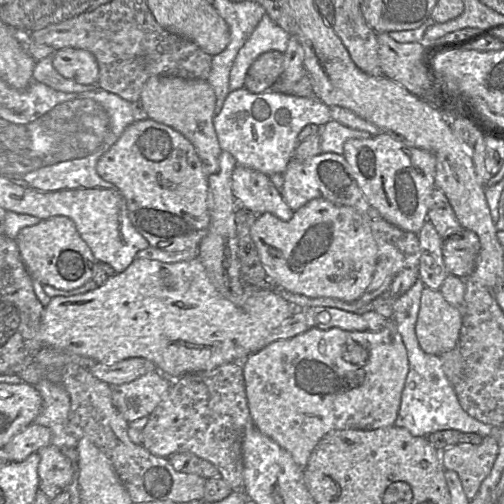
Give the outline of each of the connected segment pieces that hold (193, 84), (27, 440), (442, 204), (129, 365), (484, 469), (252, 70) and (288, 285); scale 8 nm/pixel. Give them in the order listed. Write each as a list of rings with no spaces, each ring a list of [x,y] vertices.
[[[152,76],[145,83],[138,103],[149,119],[170,126],[192,143],[207,176],[218,170],[222,149],[213,125],[216,96],[207,80]]]
[[[32,423],[17,433],[3,448],[10,462],[21,462],[30,454],[50,444],[52,444],[50,429]]]
[[[437,187],[433,188],[429,197],[427,220],[443,239],[463,229],[446,195]]]
[[[132,357],[111,365],[96,363],[89,371],[97,379],[109,385],[121,385],[157,371],[157,366],[146,358]]]
[[[487,435],[480,444],[457,444],[444,449],[441,462],[444,469],[457,473],[466,497],[472,500],[490,473],[497,454],[497,439]]]
[[[268,51],[258,56],[249,67],[244,87],[252,93],[269,91],[278,81],[284,70],[284,54]]]
[[[324,198],[310,200],[289,221],[268,212],[257,215],[250,234],[275,284],[310,298],[356,301],[370,284],[379,260],[377,244],[362,217],[352,207],[335,205]]]

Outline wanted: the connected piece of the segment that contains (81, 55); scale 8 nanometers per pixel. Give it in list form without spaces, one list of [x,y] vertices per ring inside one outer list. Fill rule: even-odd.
[[[64,48],[52,55],[52,64],[64,78],[81,85],[96,85],[99,75],[97,61],[84,49]]]

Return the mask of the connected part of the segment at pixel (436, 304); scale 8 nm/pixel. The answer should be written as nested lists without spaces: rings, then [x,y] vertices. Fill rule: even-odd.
[[[424,287],[415,325],[421,349],[441,356],[458,345],[462,315],[449,304],[439,290]]]

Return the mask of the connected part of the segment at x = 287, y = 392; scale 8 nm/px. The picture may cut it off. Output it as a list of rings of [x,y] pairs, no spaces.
[[[388,319],[386,326],[380,331],[347,331],[340,328],[322,330],[309,328],[307,331],[292,338],[277,340],[266,345],[259,351],[250,354],[242,362],[247,404],[254,427],[285,449],[302,468],[307,465],[311,453],[318,442],[329,432],[344,429],[375,430],[395,426],[394,423],[398,415],[401,395],[408,370],[407,351],[401,335],[398,332],[397,325],[392,319]]]

